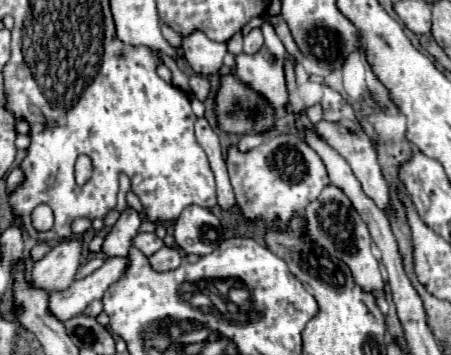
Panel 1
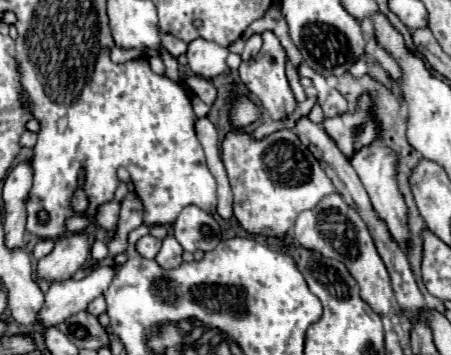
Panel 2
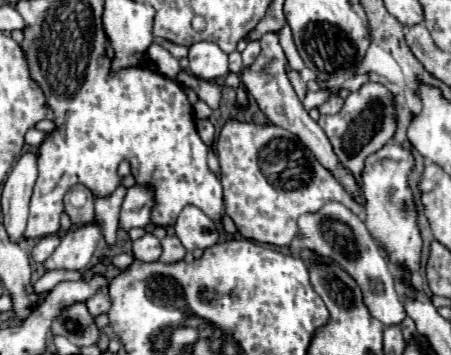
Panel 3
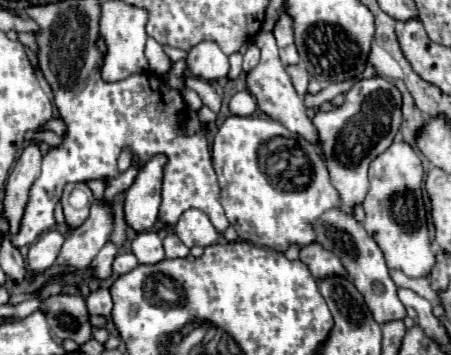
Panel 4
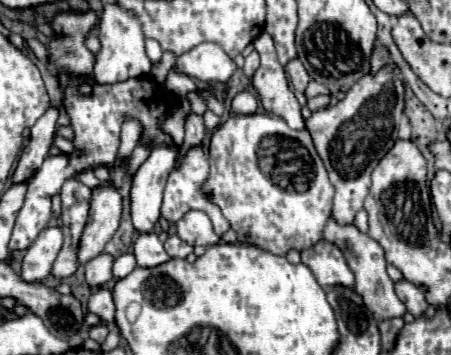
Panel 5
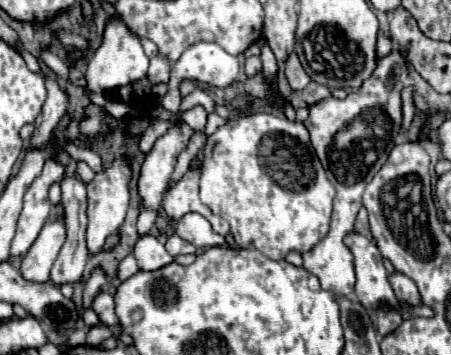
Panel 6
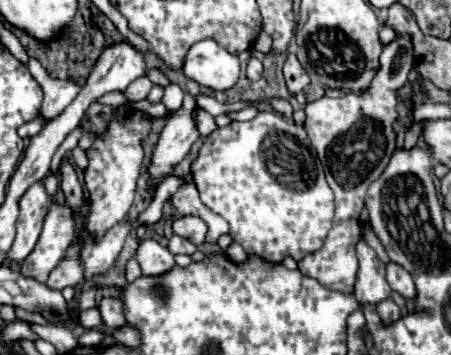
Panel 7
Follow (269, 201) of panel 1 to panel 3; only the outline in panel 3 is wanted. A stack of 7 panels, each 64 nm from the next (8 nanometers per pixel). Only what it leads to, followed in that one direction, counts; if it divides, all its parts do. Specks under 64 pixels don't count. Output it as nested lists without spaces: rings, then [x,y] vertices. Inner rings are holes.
[[[230,120],[220,132],[220,138],[216,142],[216,154],[220,158],[226,212],[234,220],[238,232],[244,238],[268,242],[274,246],[288,246],[296,236],[298,216],[302,216],[304,212],[316,212],[316,208],[322,208],[328,200],[340,200],[356,214],[360,214],[362,210],[358,204],[352,204],[348,196],[344,196],[344,188],[340,188],[340,184],[332,180],[332,174],[312,156],[312,152],[308,152],[308,148],[298,140],[298,136],[280,126],[274,124],[256,126],[250,122]]]

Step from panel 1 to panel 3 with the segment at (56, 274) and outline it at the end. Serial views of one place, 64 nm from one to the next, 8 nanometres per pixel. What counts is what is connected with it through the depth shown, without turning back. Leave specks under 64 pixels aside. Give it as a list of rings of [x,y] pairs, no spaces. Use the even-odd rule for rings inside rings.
[[[96,222],[72,228],[62,236],[54,254],[44,262],[46,270],[84,270],[98,250],[102,230]]]

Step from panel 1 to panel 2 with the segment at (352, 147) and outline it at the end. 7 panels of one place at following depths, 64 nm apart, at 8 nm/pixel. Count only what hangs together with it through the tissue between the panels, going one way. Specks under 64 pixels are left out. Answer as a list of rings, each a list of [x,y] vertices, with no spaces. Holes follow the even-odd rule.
[[[368,144],[360,150],[356,150],[350,158],[352,168],[356,170],[358,178],[362,180],[374,210],[378,212],[378,216],[388,224],[388,230],[392,232],[394,240],[404,248],[406,240],[408,240],[408,228],[406,228],[406,204],[404,198],[398,190],[398,182],[396,182],[396,152],[378,144]]]

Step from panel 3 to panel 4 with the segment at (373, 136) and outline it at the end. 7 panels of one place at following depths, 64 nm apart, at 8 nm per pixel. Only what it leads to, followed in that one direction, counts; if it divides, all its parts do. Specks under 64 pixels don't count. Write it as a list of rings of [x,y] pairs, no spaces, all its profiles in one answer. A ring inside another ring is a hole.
[[[370,78],[358,82],[340,108],[330,112],[316,112],[312,124],[320,134],[320,150],[326,160],[332,184],[340,188],[340,208],[352,212],[354,204],[362,204],[368,192],[368,164],[384,152],[402,122],[400,90],[384,78]]]

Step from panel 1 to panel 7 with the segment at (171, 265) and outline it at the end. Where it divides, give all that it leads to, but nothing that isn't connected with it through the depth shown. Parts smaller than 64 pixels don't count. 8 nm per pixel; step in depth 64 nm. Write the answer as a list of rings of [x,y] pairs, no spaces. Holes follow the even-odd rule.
[[[174,234],[170,238],[170,242],[168,242],[168,250],[172,254],[194,254],[198,248],[192,242],[188,242],[188,240],[184,240],[184,238],[180,238],[180,236]]]

